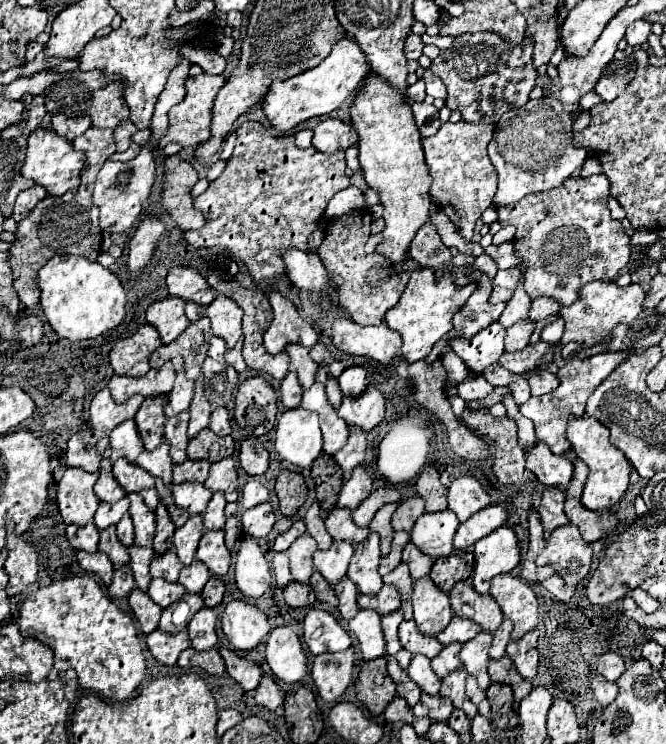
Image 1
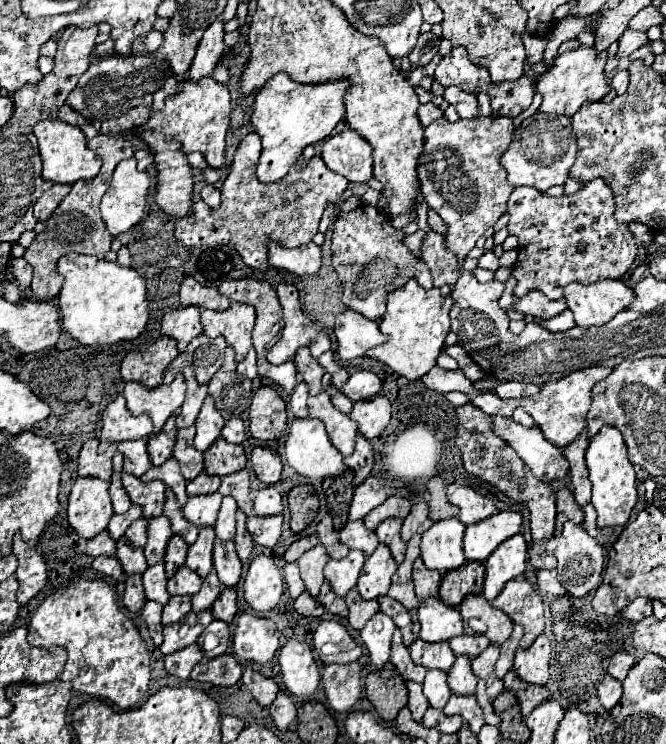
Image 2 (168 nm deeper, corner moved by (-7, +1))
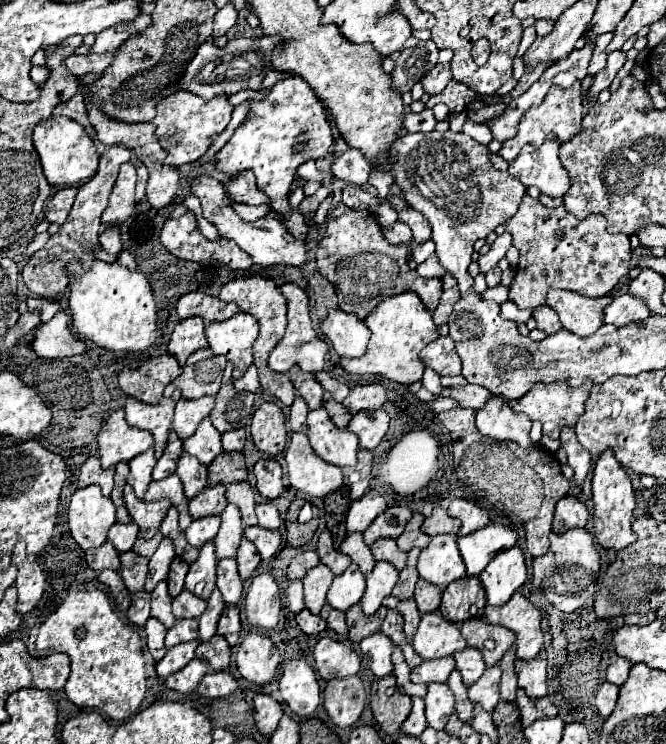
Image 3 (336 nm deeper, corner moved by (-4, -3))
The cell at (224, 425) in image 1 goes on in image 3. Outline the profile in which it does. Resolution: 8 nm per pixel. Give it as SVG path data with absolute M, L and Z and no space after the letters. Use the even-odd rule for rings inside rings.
M238 428L238 430L232 430L232 432L222 434L222 446L224 446L226 452L242 450L242 448L244 448L244 442L246 442L246 432L244 432L244 428Z

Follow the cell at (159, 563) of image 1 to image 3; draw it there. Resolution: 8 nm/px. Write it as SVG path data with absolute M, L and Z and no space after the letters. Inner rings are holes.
M186 588L182 590L182 594L178 594L178 598L172 600L172 612L176 618L198 618L198 614L202 614L204 608L206 600L190 594Z

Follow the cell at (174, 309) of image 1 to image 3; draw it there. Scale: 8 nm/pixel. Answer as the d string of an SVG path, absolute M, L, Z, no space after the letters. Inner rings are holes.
M190 316L176 324L168 344L168 352L174 354L182 366L192 352L206 346L208 346L208 340L204 334L204 320L198 316Z

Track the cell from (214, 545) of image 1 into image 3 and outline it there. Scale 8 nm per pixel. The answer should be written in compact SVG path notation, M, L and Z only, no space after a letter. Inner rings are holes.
M234 558L218 560L216 586L220 588L226 604L236 604L240 600L240 596L242 596L242 578L238 576Z

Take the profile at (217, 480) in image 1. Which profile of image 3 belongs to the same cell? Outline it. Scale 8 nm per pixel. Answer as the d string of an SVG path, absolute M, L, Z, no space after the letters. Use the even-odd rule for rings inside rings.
M236 482L236 484L226 486L226 500L240 508L242 520L246 526L256 524L256 514L254 514L256 502L254 502L254 492L248 482Z

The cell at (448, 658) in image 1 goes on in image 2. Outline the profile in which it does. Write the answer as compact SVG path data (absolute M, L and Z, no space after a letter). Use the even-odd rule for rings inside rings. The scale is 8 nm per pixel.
M457 658L447 674L449 674L449 688L455 694L459 694L459 696L475 694L477 678L473 678L473 670L471 670L469 658Z

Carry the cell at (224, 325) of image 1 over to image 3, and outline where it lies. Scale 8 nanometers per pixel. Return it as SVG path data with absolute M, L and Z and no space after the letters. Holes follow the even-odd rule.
M238 312L226 322L210 322L206 338L214 354L224 354L234 364L234 378L240 378L252 364L252 344L258 336L258 322L252 314Z

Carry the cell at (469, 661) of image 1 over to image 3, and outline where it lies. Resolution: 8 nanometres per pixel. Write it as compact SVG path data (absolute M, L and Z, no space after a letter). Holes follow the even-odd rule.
M488 666L482 674L482 678L478 678L478 682L474 682L474 686L468 688L468 696L472 702L480 702L484 710L494 710L496 704L500 702L500 694L498 694L498 682L500 682L500 666Z

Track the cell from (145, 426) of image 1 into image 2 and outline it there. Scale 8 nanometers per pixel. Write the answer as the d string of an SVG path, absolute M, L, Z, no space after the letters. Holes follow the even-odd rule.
M171 418L171 420L163 426L161 434L151 434L151 436L149 436L149 454L151 454L153 466L161 466L165 460L171 458L175 440L177 440L175 418Z

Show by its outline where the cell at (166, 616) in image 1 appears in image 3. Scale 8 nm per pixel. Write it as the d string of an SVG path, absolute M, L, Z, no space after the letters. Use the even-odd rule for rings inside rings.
M184 642L182 646L172 646L166 656L162 658L162 662L156 664L156 672L160 678L166 678L168 674L180 670L182 666L186 666L192 658L194 658L194 650L200 642Z

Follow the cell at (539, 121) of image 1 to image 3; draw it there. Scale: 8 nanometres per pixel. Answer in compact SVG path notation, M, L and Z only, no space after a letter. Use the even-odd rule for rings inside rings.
M546 138L542 146L524 146L518 158L508 162L508 174L518 178L526 188L536 186L550 198L564 196L570 188L570 176L558 158L560 144Z

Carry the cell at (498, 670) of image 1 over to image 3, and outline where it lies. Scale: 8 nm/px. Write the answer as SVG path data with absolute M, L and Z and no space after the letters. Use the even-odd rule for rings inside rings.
M522 688L516 692L516 704L520 708L520 718L522 726L530 726L534 720L546 718L546 716L556 716L556 706L544 696L544 698L528 698Z

